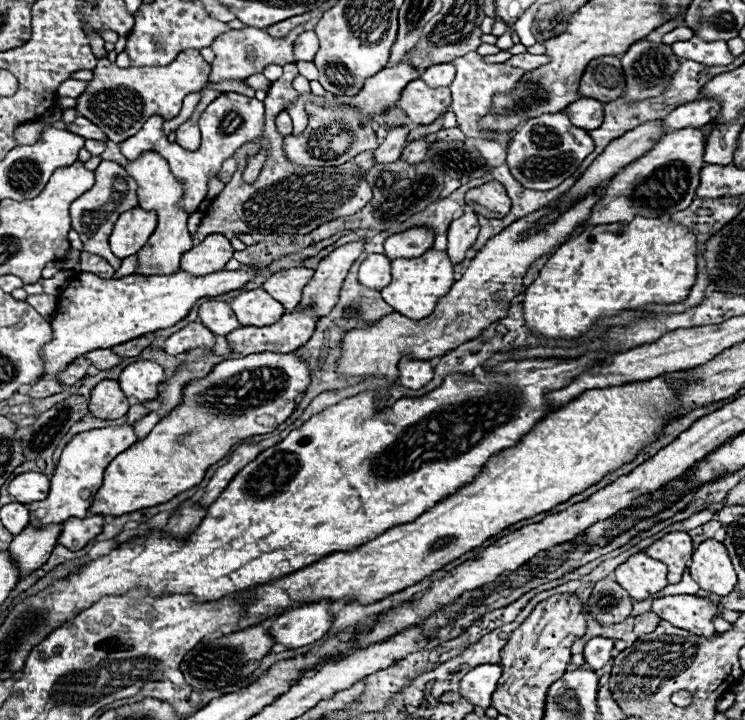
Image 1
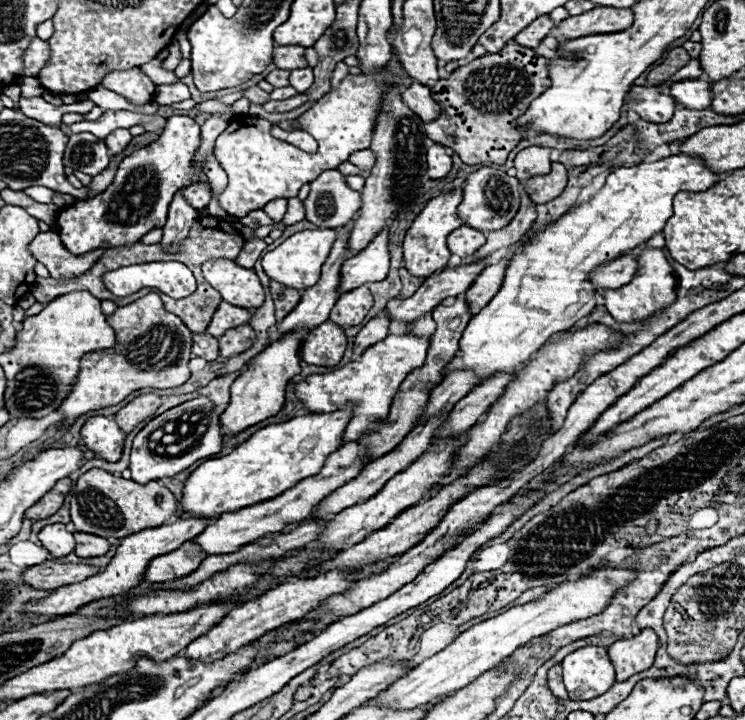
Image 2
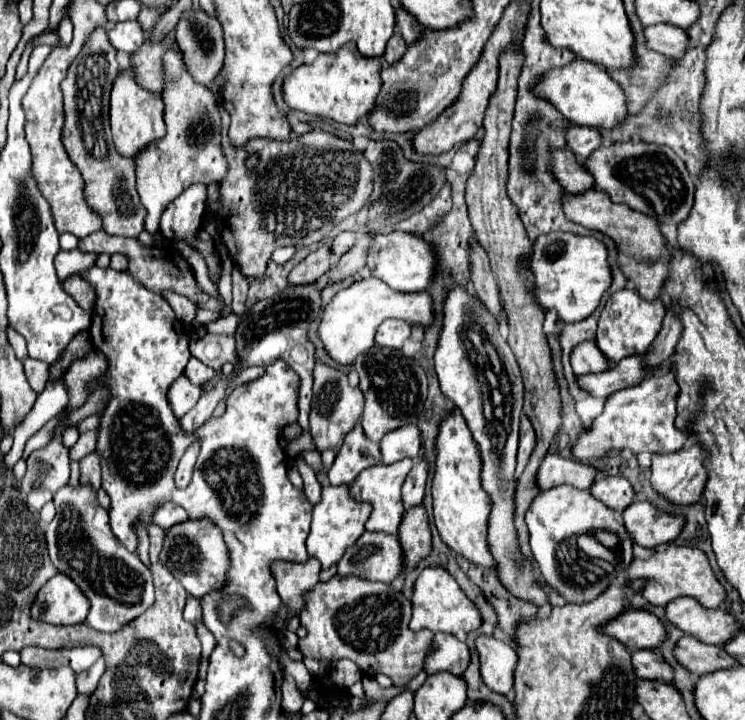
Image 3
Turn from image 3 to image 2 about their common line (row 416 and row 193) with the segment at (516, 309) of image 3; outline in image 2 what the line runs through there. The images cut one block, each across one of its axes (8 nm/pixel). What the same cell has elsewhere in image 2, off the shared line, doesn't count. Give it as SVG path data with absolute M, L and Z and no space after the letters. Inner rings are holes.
M554 162L550 174L534 176L526 182L526 192L534 204L546 204L564 192L566 182L568 182L566 166L560 162Z

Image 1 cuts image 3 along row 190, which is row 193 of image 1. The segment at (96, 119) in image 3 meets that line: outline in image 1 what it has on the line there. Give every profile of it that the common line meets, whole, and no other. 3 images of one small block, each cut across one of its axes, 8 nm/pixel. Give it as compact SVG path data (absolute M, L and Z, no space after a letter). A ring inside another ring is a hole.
M102 160L100 166L96 168L96 184L94 188L90 188L86 194L82 194L78 200L74 200L74 204L70 206L70 216L72 216L72 228L80 234L80 240L84 244L84 252L102 256L104 260L108 260L108 264L118 270L118 266L122 264L120 258L116 258L110 252L108 246L108 236L118 220L118 216L122 212L126 212L126 208L136 208L138 206L138 196L136 196L138 184L134 182L132 176L128 176L124 172L124 168L116 162L110 160Z

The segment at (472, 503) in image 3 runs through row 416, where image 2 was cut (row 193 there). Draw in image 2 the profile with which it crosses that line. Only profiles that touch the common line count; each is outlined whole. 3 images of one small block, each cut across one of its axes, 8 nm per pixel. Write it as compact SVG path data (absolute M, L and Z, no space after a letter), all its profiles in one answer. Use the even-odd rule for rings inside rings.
M454 188L446 194L440 194L432 200L428 200L428 204L424 206L424 210L416 216L416 220L412 222L412 226L406 232L404 238L404 266L408 268L410 274L414 276L430 276L432 272L446 268L448 258L450 258L450 250L446 248L446 236L454 230L462 226L462 218L456 216L456 208L462 202L462 188Z

